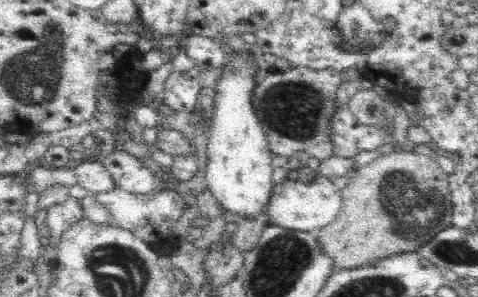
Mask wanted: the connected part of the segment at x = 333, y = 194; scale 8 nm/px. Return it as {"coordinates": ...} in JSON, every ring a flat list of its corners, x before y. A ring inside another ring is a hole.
{"coordinates":[[290,169,282,184,274,186,267,204,268,223,280,228,315,233,332,223,342,209,341,191,320,171]]}

